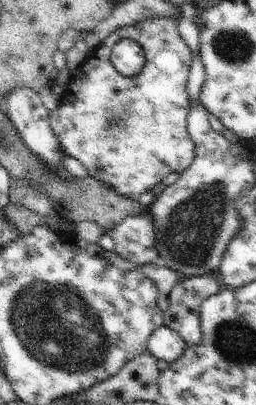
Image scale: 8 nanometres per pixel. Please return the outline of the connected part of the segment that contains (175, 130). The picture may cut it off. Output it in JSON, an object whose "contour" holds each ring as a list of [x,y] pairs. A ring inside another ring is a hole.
{"contour":[[[155,17],[114,31],[72,74],[61,105],[49,114],[49,125],[65,155],[83,163],[90,179],[97,179],[123,197],[139,200],[169,173],[183,173],[195,157],[195,146],[186,128],[190,106],[187,83],[192,52],[179,35],[179,22],[179,17]],[[123,39],[133,39],[145,51],[146,63],[139,75],[121,75],[111,63],[111,51]]]}

